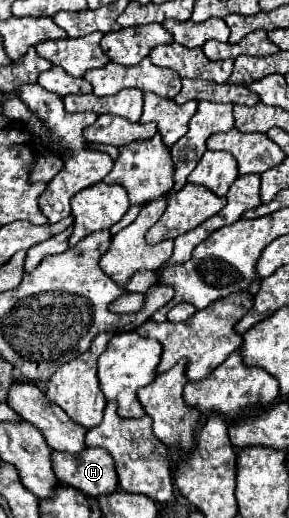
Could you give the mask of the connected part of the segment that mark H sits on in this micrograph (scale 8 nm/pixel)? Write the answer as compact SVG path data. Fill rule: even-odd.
M86 447L76 455L52 451L52 463L60 483L86 495L98 497L118 489L114 459L102 447Z

